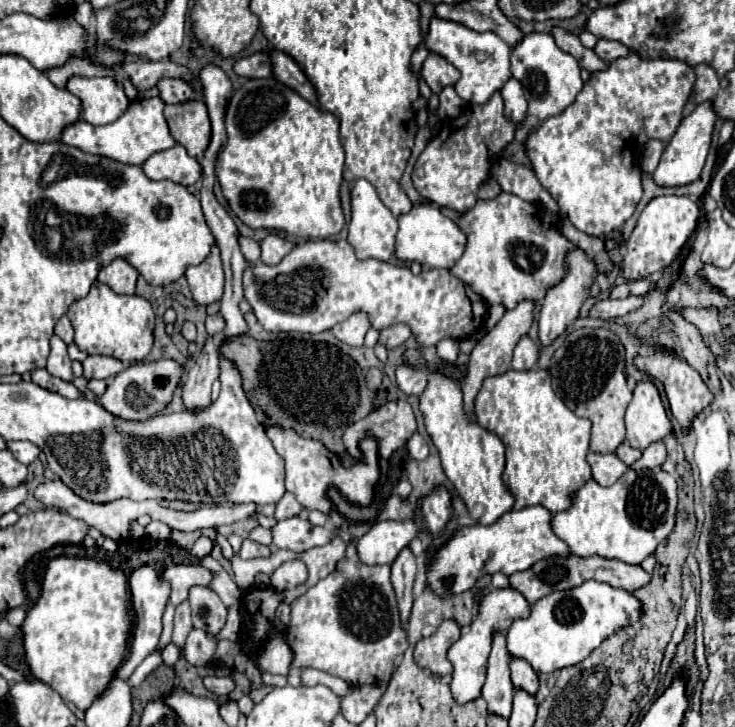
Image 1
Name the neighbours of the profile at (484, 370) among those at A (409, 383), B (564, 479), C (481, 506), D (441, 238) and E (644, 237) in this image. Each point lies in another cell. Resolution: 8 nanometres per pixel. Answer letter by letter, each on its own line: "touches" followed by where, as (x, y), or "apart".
A: apart
B: touches (481, 387)
C: touches (462, 404)
D: apart
E: apart

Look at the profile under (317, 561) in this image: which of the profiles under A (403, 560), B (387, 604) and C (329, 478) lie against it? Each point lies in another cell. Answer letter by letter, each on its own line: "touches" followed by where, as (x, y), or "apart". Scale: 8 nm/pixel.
A: apart
B: touches (323, 577)
C: apart

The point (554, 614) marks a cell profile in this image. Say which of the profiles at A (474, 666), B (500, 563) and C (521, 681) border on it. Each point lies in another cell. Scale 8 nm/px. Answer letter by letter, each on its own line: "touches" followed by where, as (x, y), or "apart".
A: touches (520, 618)
B: apart
C: touches (525, 659)

